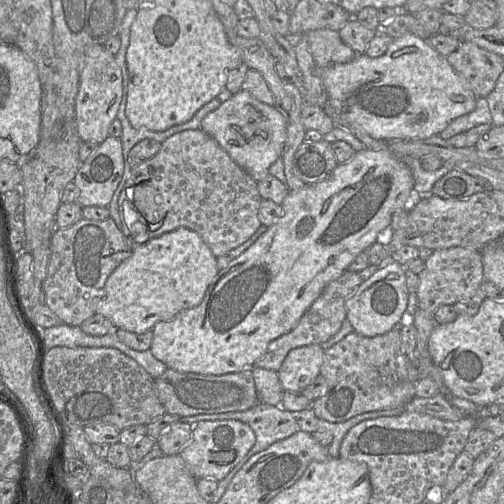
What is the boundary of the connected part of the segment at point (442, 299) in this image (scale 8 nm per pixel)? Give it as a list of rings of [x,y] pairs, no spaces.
[[[463,247],[436,249],[424,261],[424,269],[418,273],[418,277],[419,284],[416,291],[418,306],[434,318],[439,306],[469,300],[481,287],[484,277],[480,252]]]

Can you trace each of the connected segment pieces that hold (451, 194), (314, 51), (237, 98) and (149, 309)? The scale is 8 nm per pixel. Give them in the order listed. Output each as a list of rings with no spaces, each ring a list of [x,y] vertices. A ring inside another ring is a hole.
[[[451,169],[434,183],[431,193],[444,200],[460,200],[491,189],[493,188],[487,180]]]
[[[328,29],[312,30],[306,33],[310,53],[320,68],[329,65],[348,63],[356,53],[346,45],[338,31]]]
[[[242,90],[207,114],[200,130],[214,138],[232,160],[257,182],[263,180],[269,174],[269,167],[282,157],[287,137],[284,118],[275,107]]]
[[[178,228],[144,244],[134,245],[132,255],[108,277],[103,295],[96,304],[95,313],[109,319],[116,329],[141,334],[152,330],[160,321],[170,320],[180,312],[198,306],[218,272],[217,258],[201,236],[194,230]]]

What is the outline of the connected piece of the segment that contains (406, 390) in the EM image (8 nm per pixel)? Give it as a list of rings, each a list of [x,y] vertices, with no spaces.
[[[400,328],[384,335],[366,337],[356,332],[324,350],[320,374],[327,382],[326,393],[312,401],[315,415],[329,422],[345,422],[364,413],[405,406],[416,397],[417,367],[402,351]]]

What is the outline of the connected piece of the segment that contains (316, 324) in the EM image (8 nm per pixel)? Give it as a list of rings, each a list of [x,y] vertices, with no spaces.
[[[344,271],[331,281],[300,318],[297,325],[288,333],[271,341],[264,355],[256,361],[255,366],[278,372],[288,352],[294,348],[321,344],[335,335],[346,318],[345,302],[362,283],[358,273]]]

